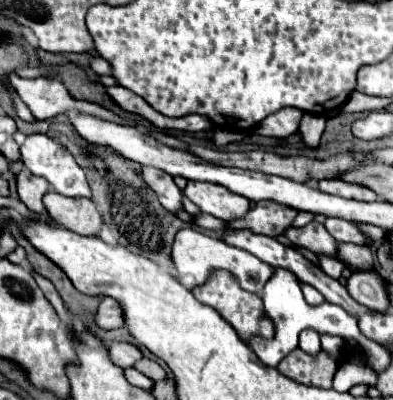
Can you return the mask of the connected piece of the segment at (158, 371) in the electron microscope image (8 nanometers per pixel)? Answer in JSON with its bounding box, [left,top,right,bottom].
[133,359,165,381]

